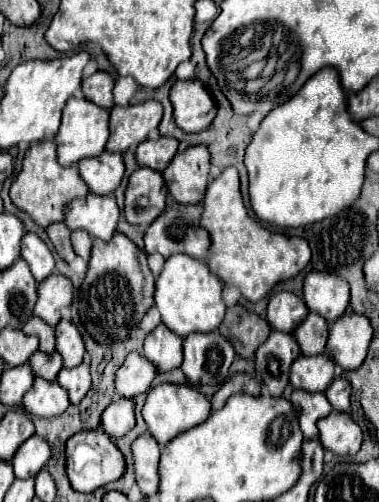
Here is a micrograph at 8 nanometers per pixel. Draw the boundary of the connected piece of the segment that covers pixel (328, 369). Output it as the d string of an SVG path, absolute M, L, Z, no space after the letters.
M329 354L317 356L299 356L289 374L289 384L293 388L323 392L335 378L335 362L331 362Z

